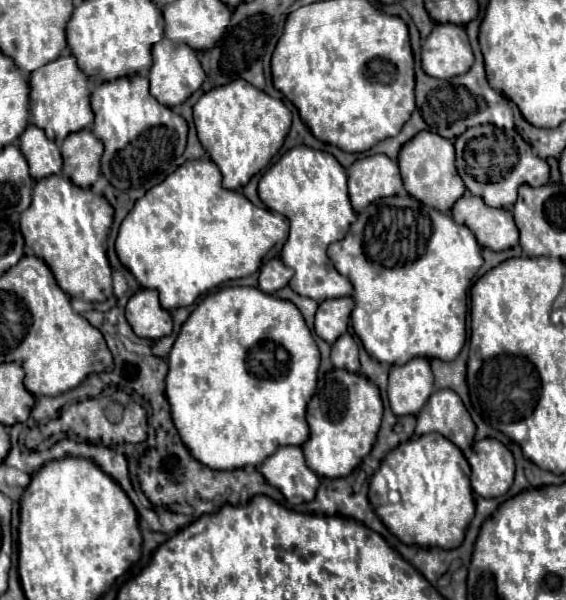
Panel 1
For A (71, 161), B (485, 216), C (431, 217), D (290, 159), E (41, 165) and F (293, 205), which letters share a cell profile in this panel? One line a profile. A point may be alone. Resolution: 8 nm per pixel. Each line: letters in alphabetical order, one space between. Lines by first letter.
A
B
C
D F
E

